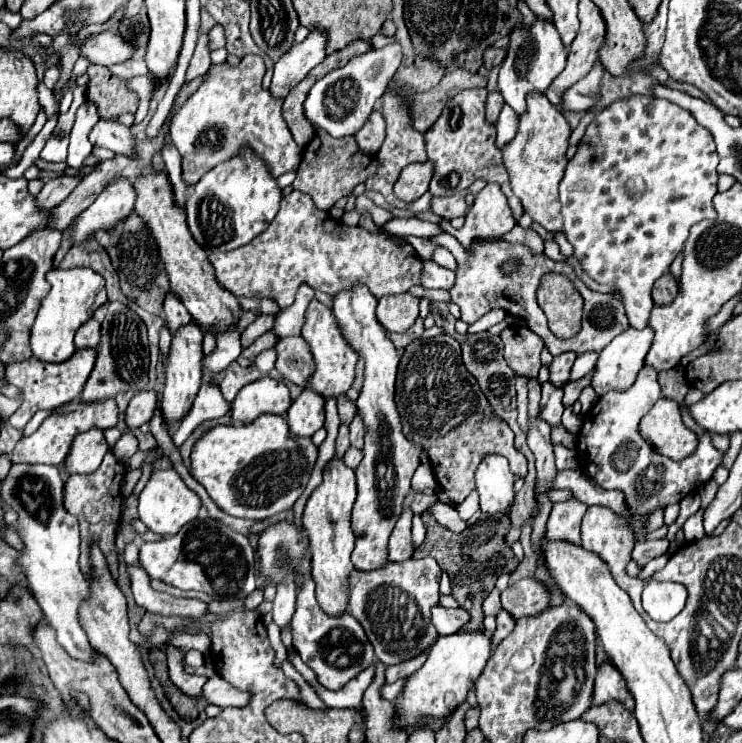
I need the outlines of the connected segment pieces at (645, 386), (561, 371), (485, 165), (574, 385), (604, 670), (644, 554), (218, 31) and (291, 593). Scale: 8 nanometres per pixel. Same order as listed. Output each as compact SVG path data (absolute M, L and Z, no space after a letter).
M643 367L631 389L625 393L609 391L607 395L599 397L591 413L585 415L583 427L577 435L579 469L601 489L619 489L625 493L627 511L619 513L619 517L627 521L635 539L639 531L647 527L655 509L665 509L667 505L679 503L683 497L705 485L725 455L723 451L715 449L709 433L699 433L695 453L681 461L671 461L665 455L653 453L653 447L639 435L639 421L649 413L659 397L661 387L657 383L657 371L653 367Z
M561 353L553 359L551 367L549 367L549 381L553 381L553 385L565 385L569 381L569 371L573 367L575 361L575 353Z
M465 89L447 101L441 117L425 133L425 147L429 161L435 163L435 175L429 185L431 195L455 195L467 189L473 181L497 181L509 199L509 205L519 219L523 207L509 185L509 173L503 165L501 151L495 147L495 127L485 121L485 99L487 89Z
M593 371L583 377L583 379L579 379L579 381L569 381L569 383L563 387L563 405L565 405L565 407L571 407L571 405L577 401L577 397L581 395L581 391L591 384L592 376Z
M609 663L599 667L597 679L595 679L595 693L593 693L593 705L601 705L609 699L619 699L625 703L627 709L633 709L633 699L629 691L625 689L625 679L613 669Z
M645 539L645 541L639 541L639 543L635 543L635 547L633 547L633 551L631 551L631 559L633 559L639 567L645 567L651 559L663 555L663 553L667 551L667 545L669 545L667 539L659 539L659 541L649 541L649 539Z
M215 25L211 31L209 31L209 49L219 49L219 47L225 47L225 31L223 31L223 25Z
M287 581L277 587L277 597L273 601L273 621L281 631L289 627L293 611L295 611L295 585L293 581Z

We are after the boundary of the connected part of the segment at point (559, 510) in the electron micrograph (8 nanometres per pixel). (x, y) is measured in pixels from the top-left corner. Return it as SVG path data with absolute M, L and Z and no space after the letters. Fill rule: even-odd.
M577 499L555 503L553 513L547 521L547 539L549 541L569 541L573 545L581 545L579 537L579 525L587 511L587 505L583 505Z

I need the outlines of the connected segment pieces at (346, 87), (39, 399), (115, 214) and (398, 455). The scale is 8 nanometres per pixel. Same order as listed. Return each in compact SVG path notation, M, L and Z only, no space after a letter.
M391 43L383 49L373 49L365 55L353 57L353 61L349 61L345 67L327 73L307 93L307 99L303 103L307 121L315 129L323 129L325 133L329 133L331 137L337 137L337 139L355 135L365 125L369 115L375 111L379 99L383 97L383 93L387 89L387 83L399 69L401 59L403 59L401 45Z
M77 349L73 353L73 357L63 363L43 363L43 361L37 361L35 357L31 357L29 361L21 361L21 363L7 363L5 365L5 381L23 391L23 403L9 417L9 423L15 429L23 429L27 425L27 421L35 415L35 411L57 409L57 407L77 399L93 365L95 365L95 357L97 357L95 349Z
M119 177L115 183L103 189L103 193L77 217L73 229L73 243L85 241L99 229L113 229L119 221L123 221L135 205L137 193L133 183L125 177Z
M355 287L347 293L335 297L333 315L339 321L343 335L351 347L365 359L365 383L357 399L357 409L365 421L365 447L363 461L357 471L357 501L351 511L351 529L355 535L355 551L351 561L359 571L373 571L385 567L387 563L387 545L391 531L403 511L403 501L411 489L411 477L419 467L421 445L409 441L401 433L401 417L395 405L395 375L399 353L393 343L387 339L385 329L375 317L377 299L369 293L367 287Z

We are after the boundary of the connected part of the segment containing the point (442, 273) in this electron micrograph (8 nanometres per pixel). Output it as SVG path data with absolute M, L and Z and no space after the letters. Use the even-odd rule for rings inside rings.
M425 261L423 275L421 275L421 285L423 287L433 287L433 289L445 289L449 291L453 287L455 273L449 269L443 269L435 261Z

